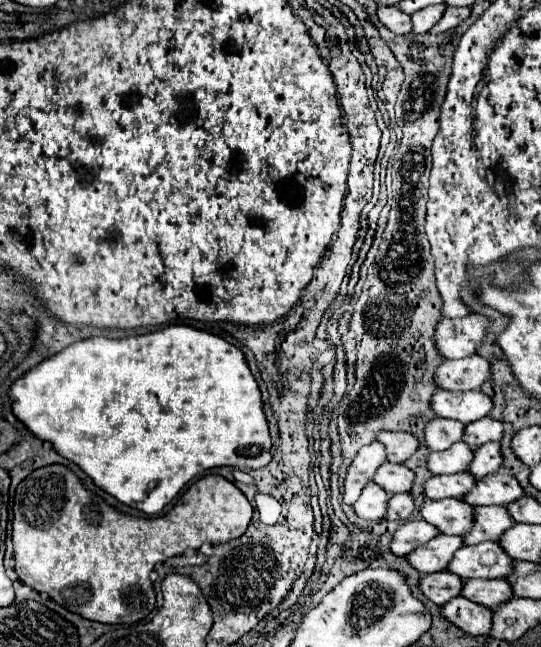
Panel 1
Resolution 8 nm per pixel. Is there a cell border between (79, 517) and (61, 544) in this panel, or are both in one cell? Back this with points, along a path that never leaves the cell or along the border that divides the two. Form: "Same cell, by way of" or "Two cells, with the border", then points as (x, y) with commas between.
Same cell, by way of (74, 529)

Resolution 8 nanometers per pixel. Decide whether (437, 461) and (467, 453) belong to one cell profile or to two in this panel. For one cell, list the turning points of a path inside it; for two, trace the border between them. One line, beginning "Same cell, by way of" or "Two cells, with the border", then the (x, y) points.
Same cell, by way of (452, 460)

